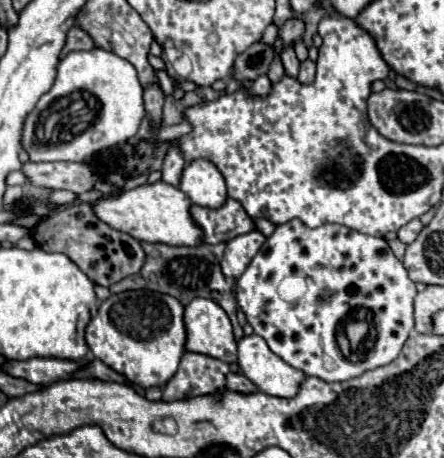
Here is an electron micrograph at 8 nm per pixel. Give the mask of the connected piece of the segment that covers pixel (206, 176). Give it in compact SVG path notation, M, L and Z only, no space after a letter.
M206 159L192 161L184 167L180 189L190 197L194 205L208 209L218 209L228 199L224 177L216 169L216 165Z

